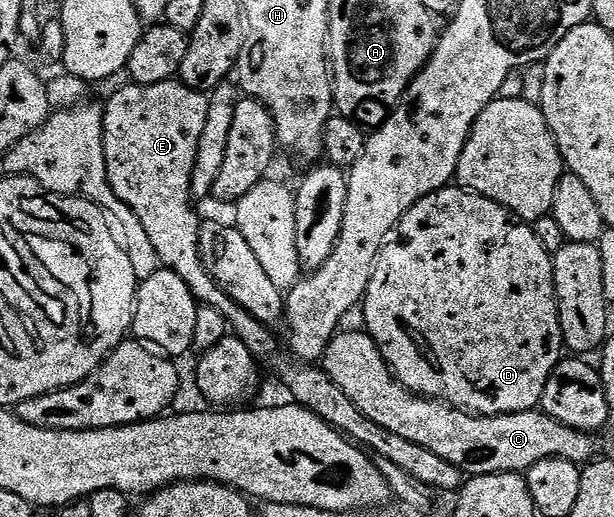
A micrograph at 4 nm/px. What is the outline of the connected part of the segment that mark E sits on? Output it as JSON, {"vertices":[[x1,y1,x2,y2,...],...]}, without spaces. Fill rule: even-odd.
{"vertices":[[175,79,162,81,156,85,132,83,126,85,121,91,117,91,113,96,106,98,105,101,103,150,105,151,107,181,111,184,112,191,135,212,137,219,141,219,141,227,145,227,149,239,153,242,153,247,157,247,160,266,171,270,179,277,182,284,190,287,192,295,200,305,216,308,227,321,230,332,239,337,241,343,245,343,245,347,249,347,256,362,271,361,272,367,283,380,284,387,291,392,290,400,294,404,302,405,304,409,313,411,313,415,317,415,322,421,338,429,344,437,358,443,375,457,389,459,389,463,397,463,397,467,401,467,401,471,409,471,409,475,413,475,413,479,417,479,421,483,429,483,429,487,449,494,454,494,462,489,465,475,460,469,453,467,453,463,441,459,441,455,433,455,433,451,429,451,417,443,409,443,409,439,404,439,402,435,393,435,393,431,385,431,385,427,373,423,373,419,369,419,369,415,361,415,361,411,357,411,357,407,353,407,353,399,349,399,349,395,345,395,345,391,341,391,341,387,337,387,337,383,333,383,333,379,327,374,326,369,315,363,292,359,290,356,287,356,288,358,279,357,279,345,275,342,274,335,271,334,274,332,251,317,246,310,231,299,206,270,198,247,201,217,191,210,191,201,193,202,191,176,193,175,193,163,197,159,197,147,201,143,201,131,205,131,207,122,207,103,208,98,204,94]]}

